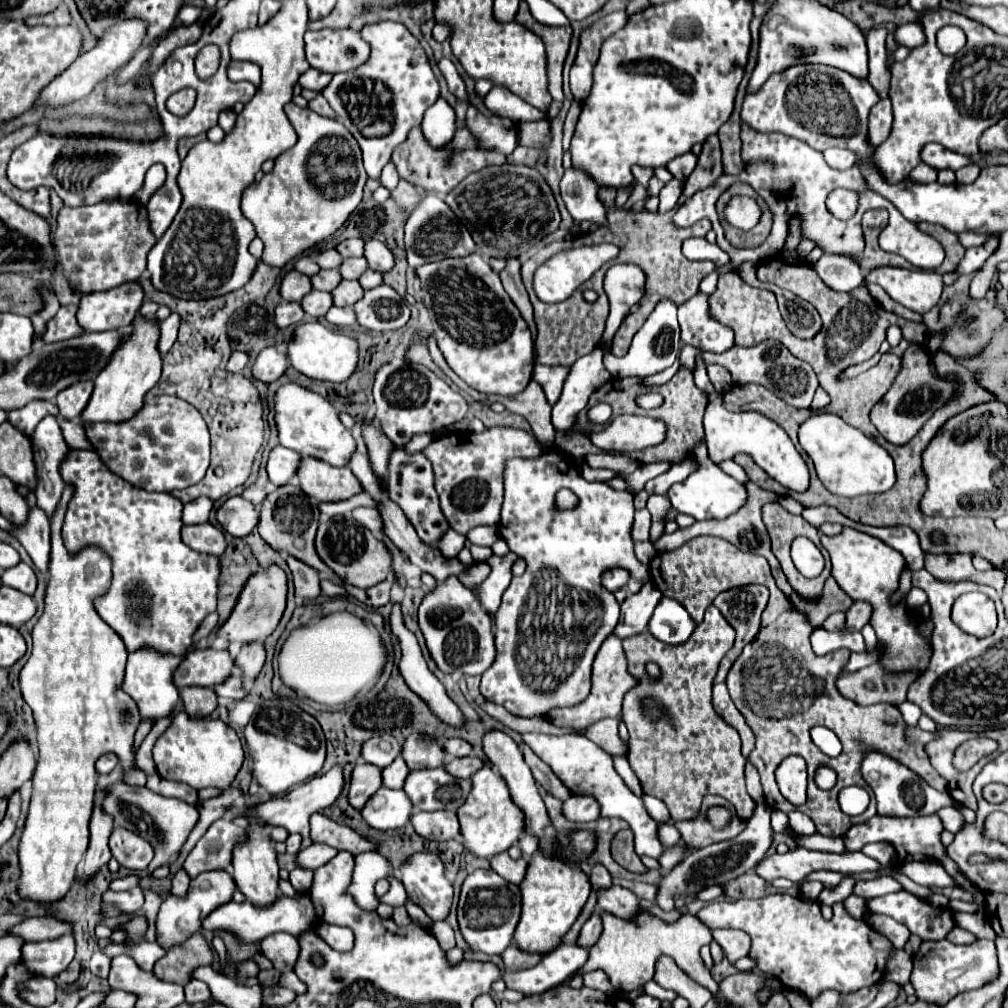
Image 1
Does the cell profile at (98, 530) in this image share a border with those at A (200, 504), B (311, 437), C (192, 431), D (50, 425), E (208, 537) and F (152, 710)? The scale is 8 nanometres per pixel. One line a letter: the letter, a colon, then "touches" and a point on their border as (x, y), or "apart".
A: touches (181, 515)
B: apart
C: touches (124, 478)
D: touches (62, 463)
E: touches (193, 548)
F: touches (157, 650)

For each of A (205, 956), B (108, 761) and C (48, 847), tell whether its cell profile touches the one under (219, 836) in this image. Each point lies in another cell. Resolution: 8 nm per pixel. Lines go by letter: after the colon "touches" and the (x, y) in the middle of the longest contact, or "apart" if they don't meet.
A: apart
B: apart
C: apart

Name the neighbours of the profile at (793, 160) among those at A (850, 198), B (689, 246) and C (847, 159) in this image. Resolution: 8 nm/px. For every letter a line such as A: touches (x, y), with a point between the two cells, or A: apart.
A: touches (832, 213)
B: touches (724, 252)
C: touches (835, 168)

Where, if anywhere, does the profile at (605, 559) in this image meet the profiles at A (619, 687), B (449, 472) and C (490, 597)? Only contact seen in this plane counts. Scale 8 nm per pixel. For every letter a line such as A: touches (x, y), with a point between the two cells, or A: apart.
A: touches (591, 680)
B: touches (503, 480)
C: touches (502, 595)

